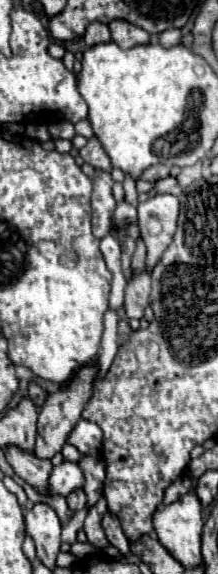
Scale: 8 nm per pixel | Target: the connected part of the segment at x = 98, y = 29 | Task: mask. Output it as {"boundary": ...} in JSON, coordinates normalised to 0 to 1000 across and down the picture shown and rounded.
{"boundary":[[[427,37],[390,54],[390,75],[417,82],[417,78],[445,78],[445,75],[491,75],[491,71],[509,71],[500,47],[482,40]]]}

